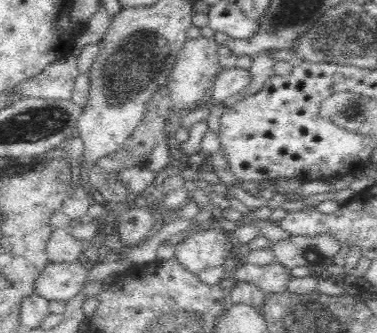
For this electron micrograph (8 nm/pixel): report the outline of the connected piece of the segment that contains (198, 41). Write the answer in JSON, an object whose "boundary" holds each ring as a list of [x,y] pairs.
{"boundary":[[[194,38],[186,40],[182,50],[178,50],[178,58],[174,62],[174,68],[168,76],[168,90],[170,90],[170,108],[172,112],[192,112],[198,110],[200,100],[204,100],[204,94],[214,88],[214,82],[218,82],[218,76],[222,72],[218,64],[218,44],[214,38]]]}

